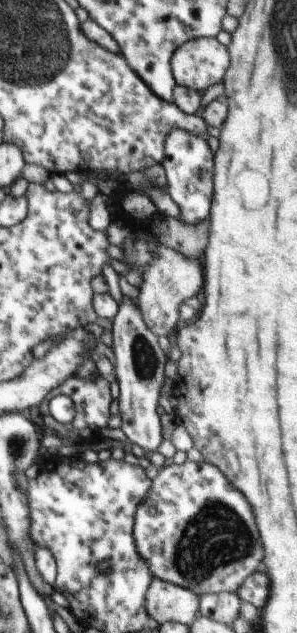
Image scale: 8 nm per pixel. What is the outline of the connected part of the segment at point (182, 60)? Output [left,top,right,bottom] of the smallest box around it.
[170,37,230,92]

